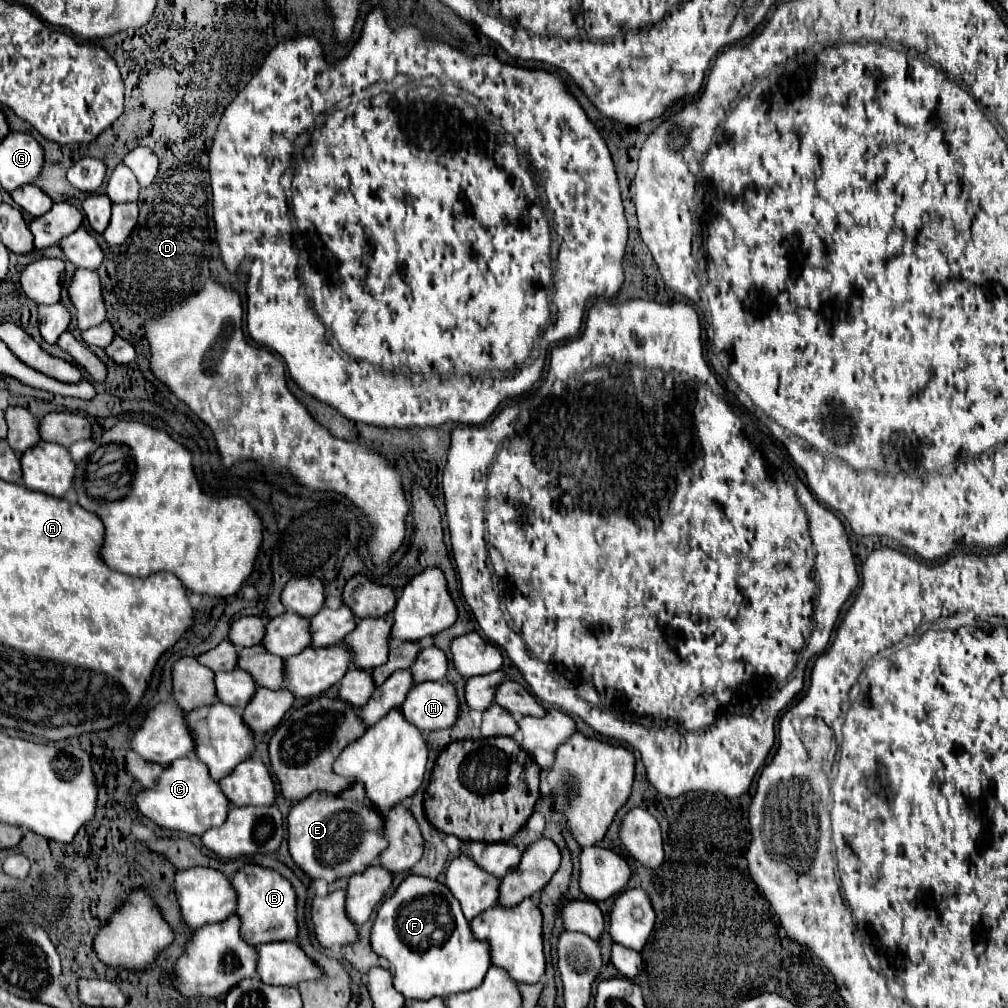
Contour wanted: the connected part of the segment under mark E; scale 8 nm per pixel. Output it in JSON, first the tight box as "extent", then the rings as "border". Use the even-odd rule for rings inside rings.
{"extent":[287,783,387,883],"border":[[[355,783],[337,795],[317,791],[305,797],[303,801],[297,801],[287,817],[287,829],[289,829],[289,853],[293,861],[311,879],[325,879],[329,883],[339,877],[351,877],[355,873],[365,871],[371,863],[379,859],[381,851],[385,851],[387,845],[387,839],[383,835],[383,815],[381,811],[377,811],[377,807],[371,805],[365,787],[361,783]]]}

